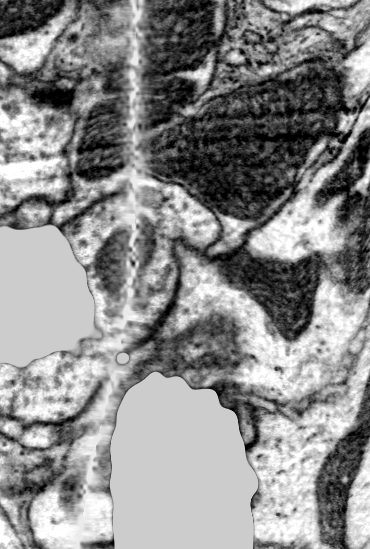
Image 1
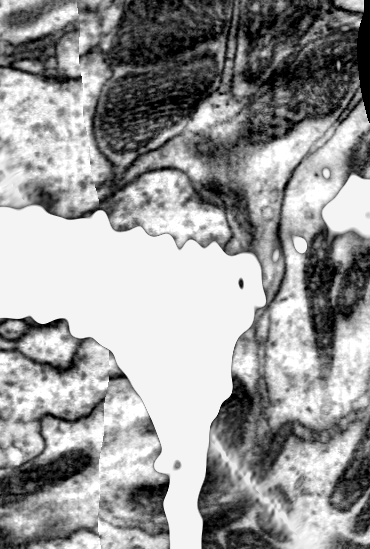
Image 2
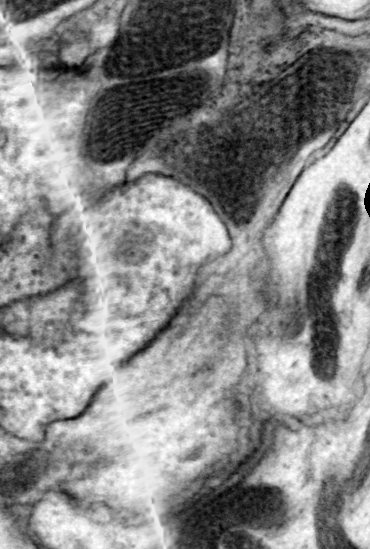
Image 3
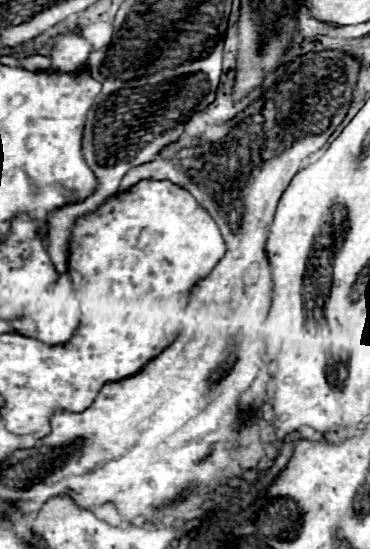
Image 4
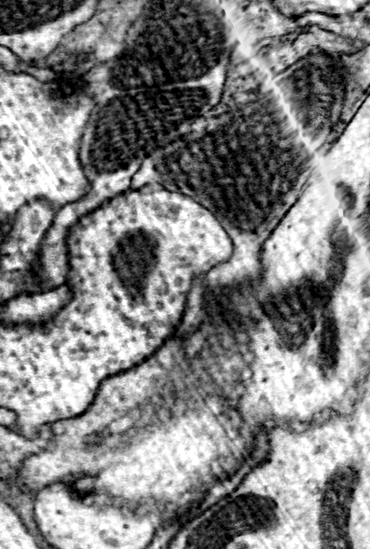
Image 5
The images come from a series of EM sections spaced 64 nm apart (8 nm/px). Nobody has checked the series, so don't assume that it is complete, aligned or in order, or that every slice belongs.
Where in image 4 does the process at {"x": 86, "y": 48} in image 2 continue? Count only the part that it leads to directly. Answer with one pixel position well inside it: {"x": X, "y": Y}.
{"x": 70, "y": 52}

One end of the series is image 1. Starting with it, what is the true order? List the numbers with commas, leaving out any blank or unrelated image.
1, 5, 3, 4, 2

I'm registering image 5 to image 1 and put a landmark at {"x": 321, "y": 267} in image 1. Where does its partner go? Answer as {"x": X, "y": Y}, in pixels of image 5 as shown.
{"x": 321, "y": 270}

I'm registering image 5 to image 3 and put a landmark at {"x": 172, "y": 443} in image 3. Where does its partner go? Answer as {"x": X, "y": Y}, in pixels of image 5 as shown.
{"x": 177, "y": 454}

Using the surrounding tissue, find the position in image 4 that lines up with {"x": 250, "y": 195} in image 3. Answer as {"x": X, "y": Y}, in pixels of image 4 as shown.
{"x": 243, "y": 200}

